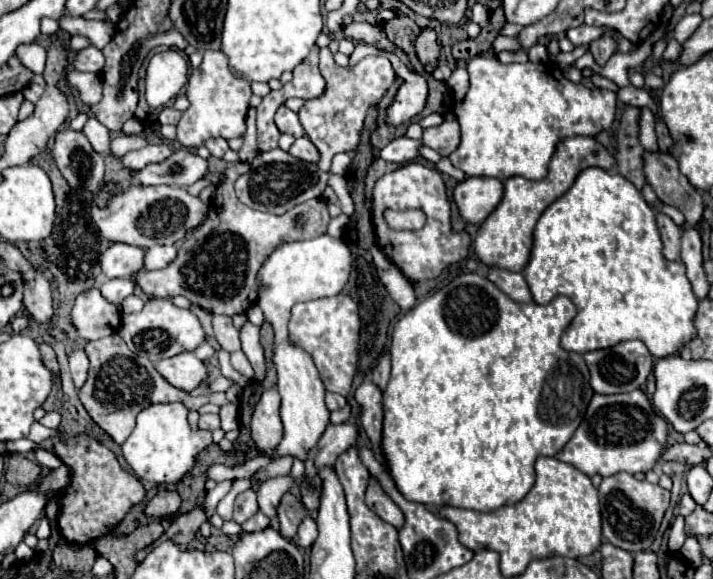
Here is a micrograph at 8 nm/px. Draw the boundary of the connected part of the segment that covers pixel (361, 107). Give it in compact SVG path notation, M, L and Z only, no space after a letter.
M329 47L321 49L319 53L319 71L327 83L325 93L319 99L309 99L303 103L299 109L299 121L305 129L305 135L319 151L317 167L321 171L329 171L331 159L337 153L351 153L357 149L367 111L383 99L389 85L395 81L395 71L387 57L365 57L355 67L339 67L333 61Z

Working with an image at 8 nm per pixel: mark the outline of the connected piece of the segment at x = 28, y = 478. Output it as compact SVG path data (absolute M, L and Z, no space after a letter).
M19 453L9 455L7 469L5 469L5 479L9 483L27 489L39 479L39 473L41 473L41 467L35 461L29 461L27 457L23 457Z

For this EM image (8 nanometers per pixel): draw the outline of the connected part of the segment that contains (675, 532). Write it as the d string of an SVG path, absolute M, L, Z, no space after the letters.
M680 515L676 517L669 530L668 547L671 551L679 551L683 546L687 535L685 533L684 518Z

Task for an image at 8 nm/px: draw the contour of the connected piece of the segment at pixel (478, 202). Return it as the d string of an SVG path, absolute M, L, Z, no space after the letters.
M467 177L453 191L465 223L481 223L503 199L503 181L495 177Z

